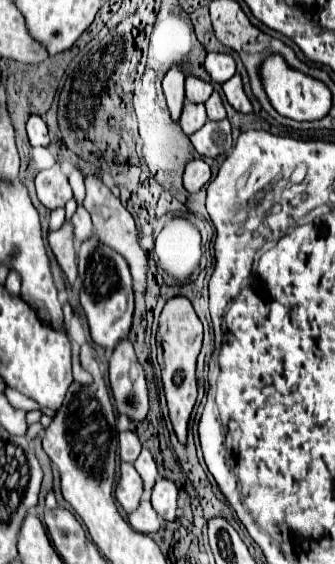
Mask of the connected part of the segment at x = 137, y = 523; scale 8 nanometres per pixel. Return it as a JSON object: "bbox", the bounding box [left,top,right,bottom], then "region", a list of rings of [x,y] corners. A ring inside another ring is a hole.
{"bbox":[129,500,161,534],"region":[[[143,500],[141,506],[139,506],[135,512],[129,514],[129,524],[131,524],[135,530],[143,532],[143,534],[153,534],[153,532],[157,532],[157,530],[161,528],[161,520],[159,520],[159,516],[155,514],[151,502],[147,502],[147,500]]]}

